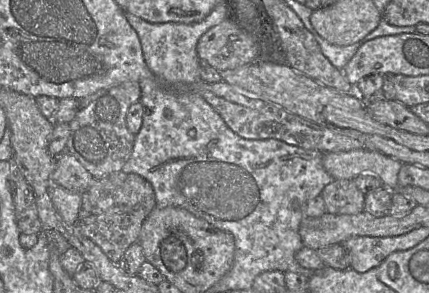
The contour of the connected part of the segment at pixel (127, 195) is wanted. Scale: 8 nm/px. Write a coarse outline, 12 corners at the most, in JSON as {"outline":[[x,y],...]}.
{"outline":[[122,171],[83,193],[75,227],[112,263],[139,241],[152,185]]}

